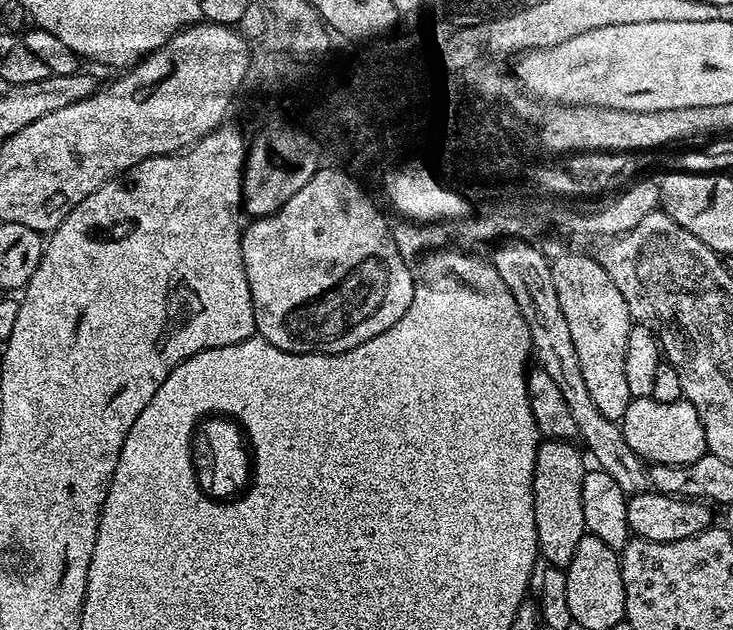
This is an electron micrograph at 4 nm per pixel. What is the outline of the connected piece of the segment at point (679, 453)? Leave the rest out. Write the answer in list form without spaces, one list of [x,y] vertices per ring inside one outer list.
[[[637,396],[626,406],[622,427],[630,449],[648,464],[693,464],[708,452],[702,418],[698,418],[692,403],[683,398],[658,402],[651,396]]]

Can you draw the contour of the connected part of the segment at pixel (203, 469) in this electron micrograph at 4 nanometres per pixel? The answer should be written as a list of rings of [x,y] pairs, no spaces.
[[[219,406],[212,408],[205,413],[199,413],[191,421],[188,428],[192,432],[192,444],[198,448],[198,458],[194,460],[194,468],[190,479],[190,486],[194,486],[194,491],[198,498],[207,501],[208,505],[216,505],[216,496],[220,498],[219,508],[227,509],[232,508],[232,502],[238,502],[242,498],[242,486],[248,484],[248,476],[254,472],[254,468],[258,466],[258,457],[252,454],[250,450],[256,450],[256,446],[248,440],[244,440],[244,434],[248,432],[246,426],[242,426],[230,412],[226,411],[226,406]]]

